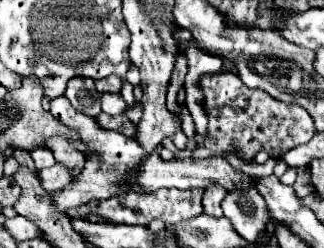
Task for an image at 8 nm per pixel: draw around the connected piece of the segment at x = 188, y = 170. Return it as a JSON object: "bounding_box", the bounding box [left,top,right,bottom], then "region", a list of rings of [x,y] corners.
{"bounding_box":[50,96,254,210],"region":[[[66,96],[54,98],[50,102],[50,112],[64,126],[74,130],[82,138],[82,144],[90,150],[90,154],[86,156],[86,166],[76,176],[76,180],[62,192],[52,192],[54,202],[58,202],[58,206],[62,206],[62,210],[70,210],[72,206],[80,206],[90,200],[104,200],[104,198],[112,198],[112,196],[126,194],[126,192],[150,194],[160,188],[180,188],[180,190],[208,188],[214,182],[222,184],[226,190],[254,186],[252,176],[244,176],[244,174],[236,172],[224,158],[204,158],[204,160],[184,158],[184,160],[166,162],[166,160],[162,160],[158,150],[148,154],[136,140],[126,138],[120,132],[100,128],[92,116],[78,112]]]}

